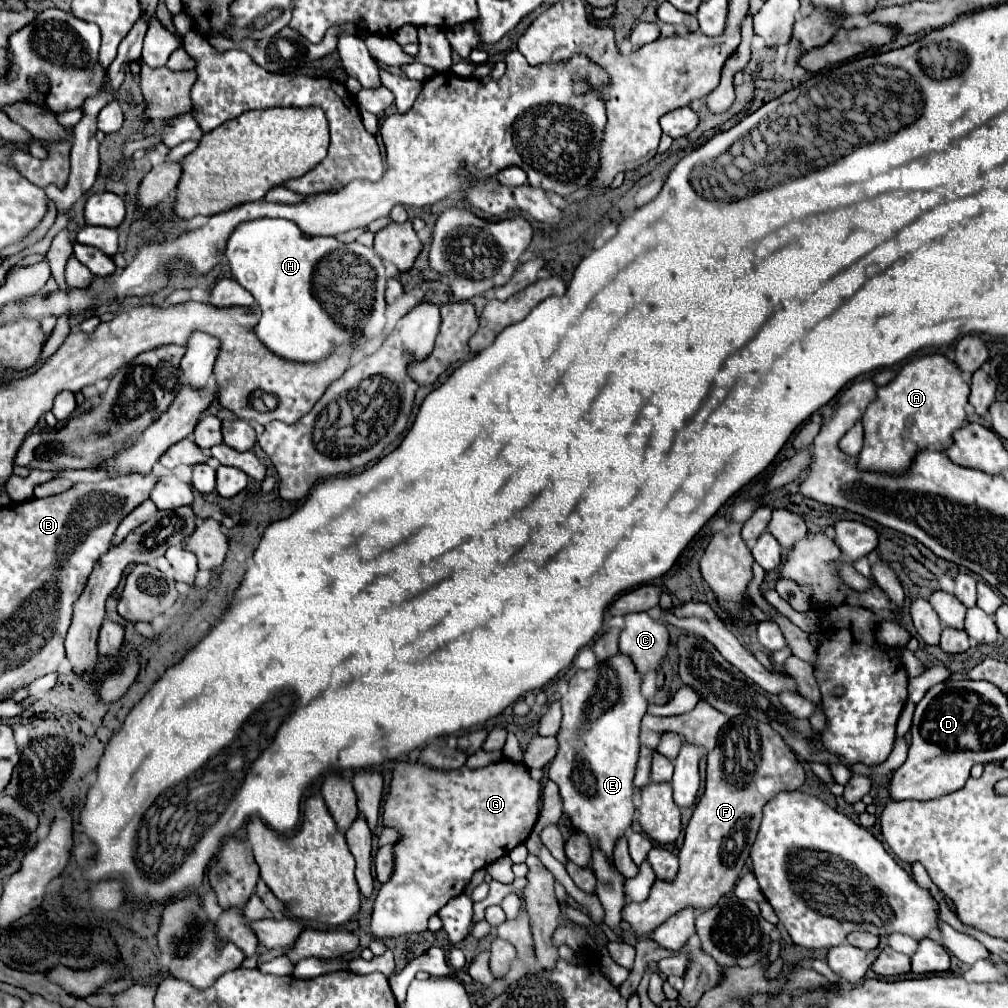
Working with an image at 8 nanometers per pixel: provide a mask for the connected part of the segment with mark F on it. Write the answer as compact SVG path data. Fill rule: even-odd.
M735 716L717 738L717 746L707 758L705 792L699 798L693 816L685 828L685 842L679 850L679 872L675 880L657 880L645 902L627 902L621 918L631 926L631 932L641 938L649 936L657 926L669 920L683 908L713 908L717 900L729 894L749 858L755 842L761 808L777 794L799 790L805 780L803 764L795 758L783 738L765 722L749 716ZM733 840L733 850L725 850L725 842Z

